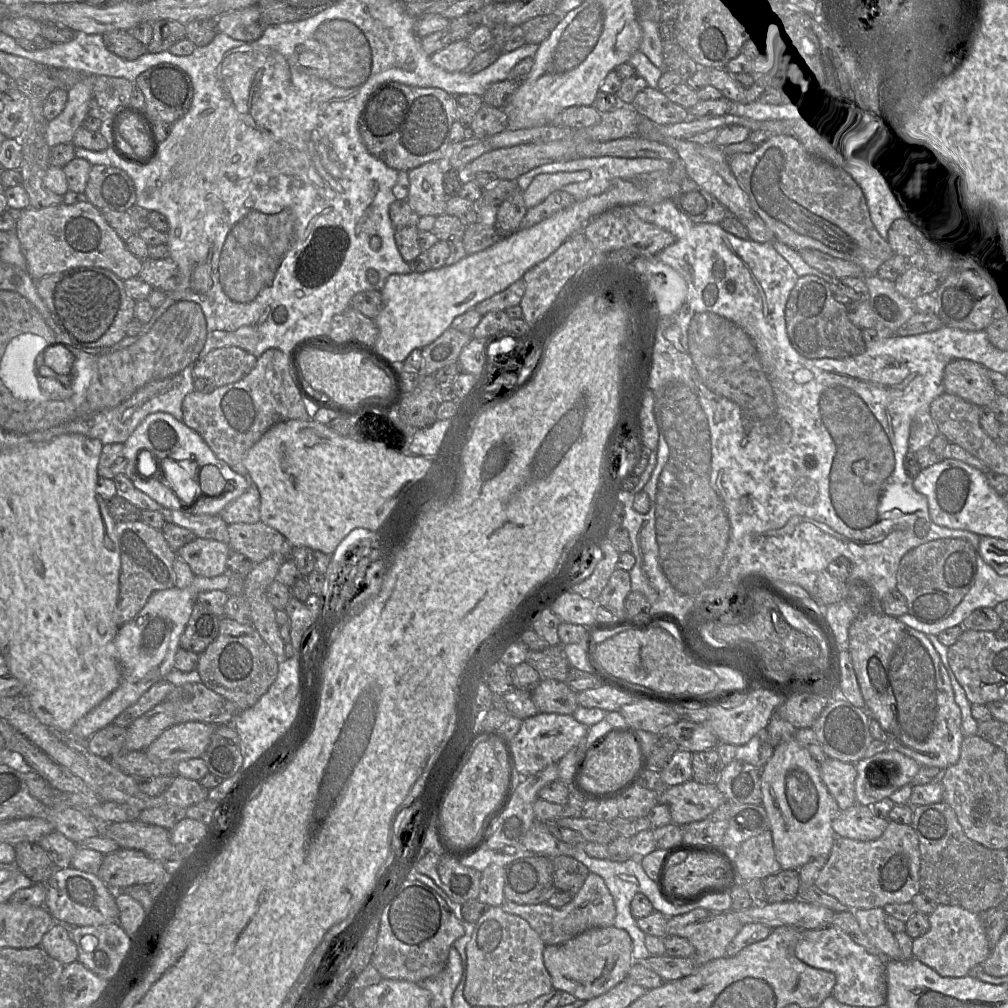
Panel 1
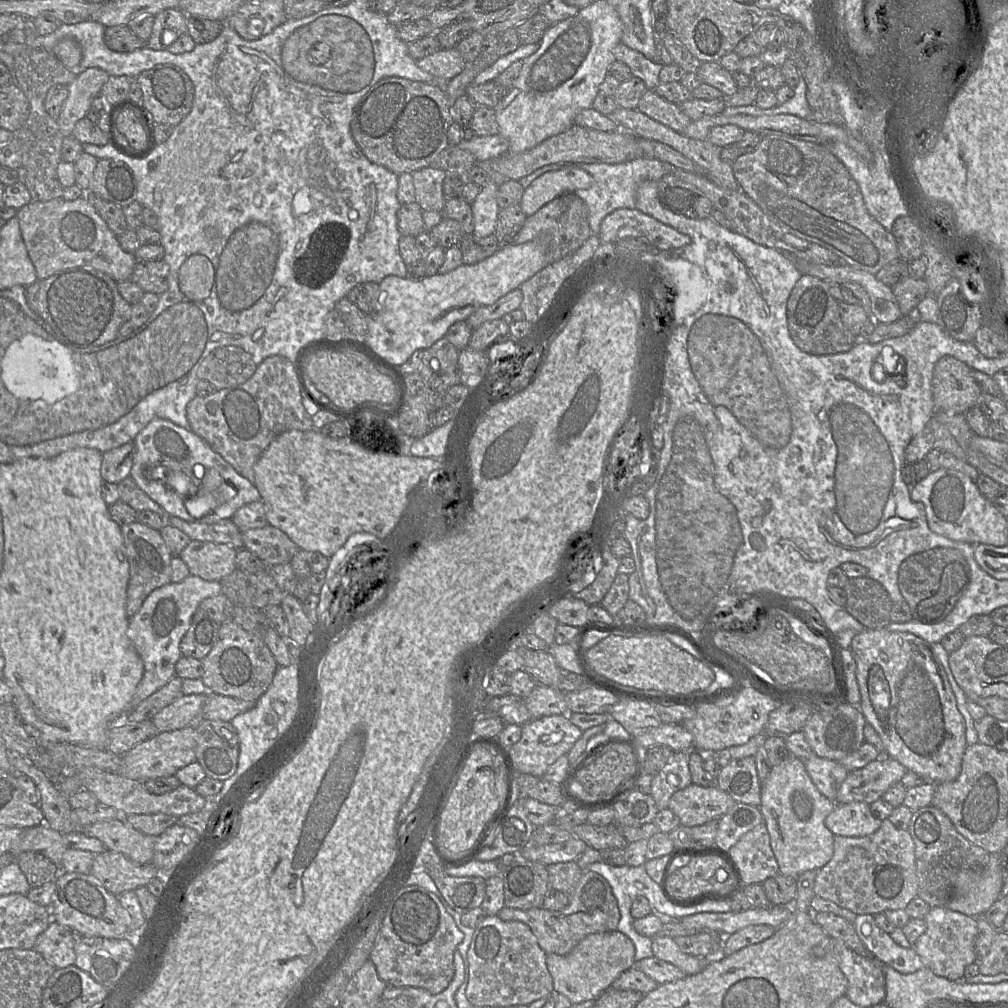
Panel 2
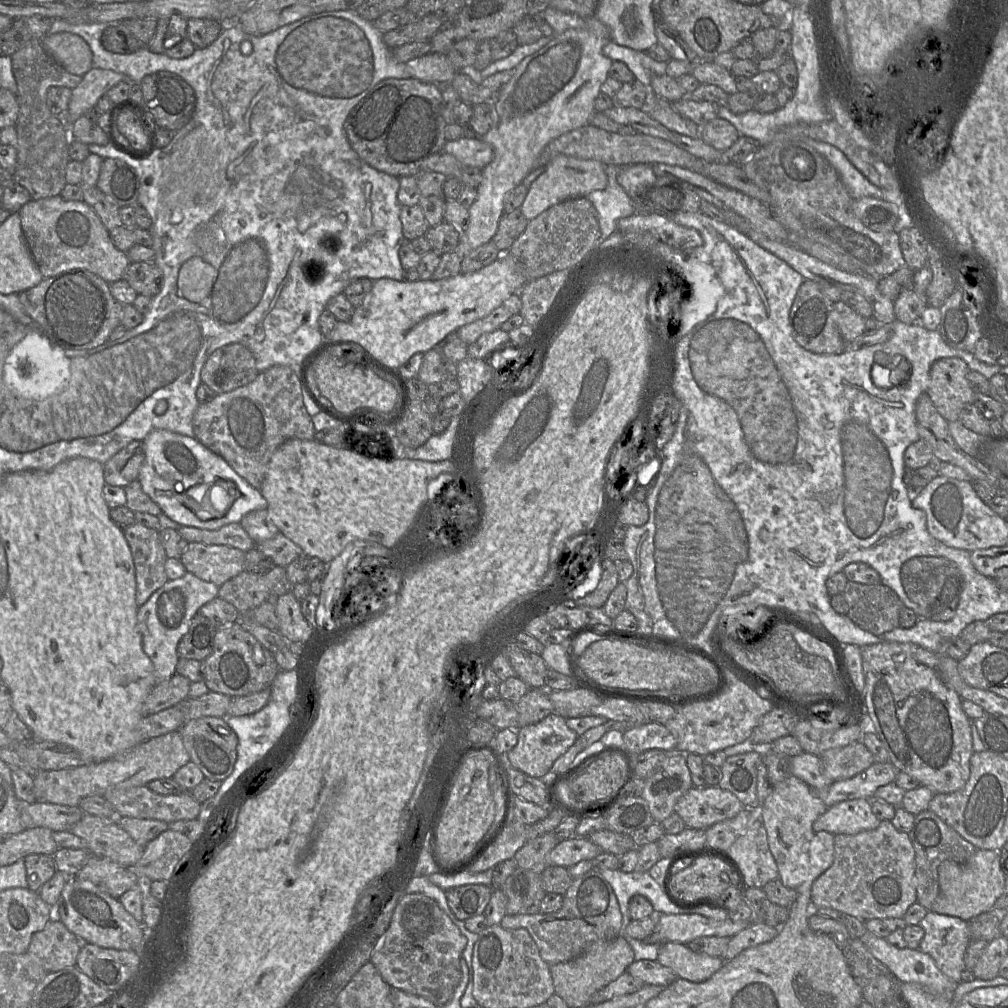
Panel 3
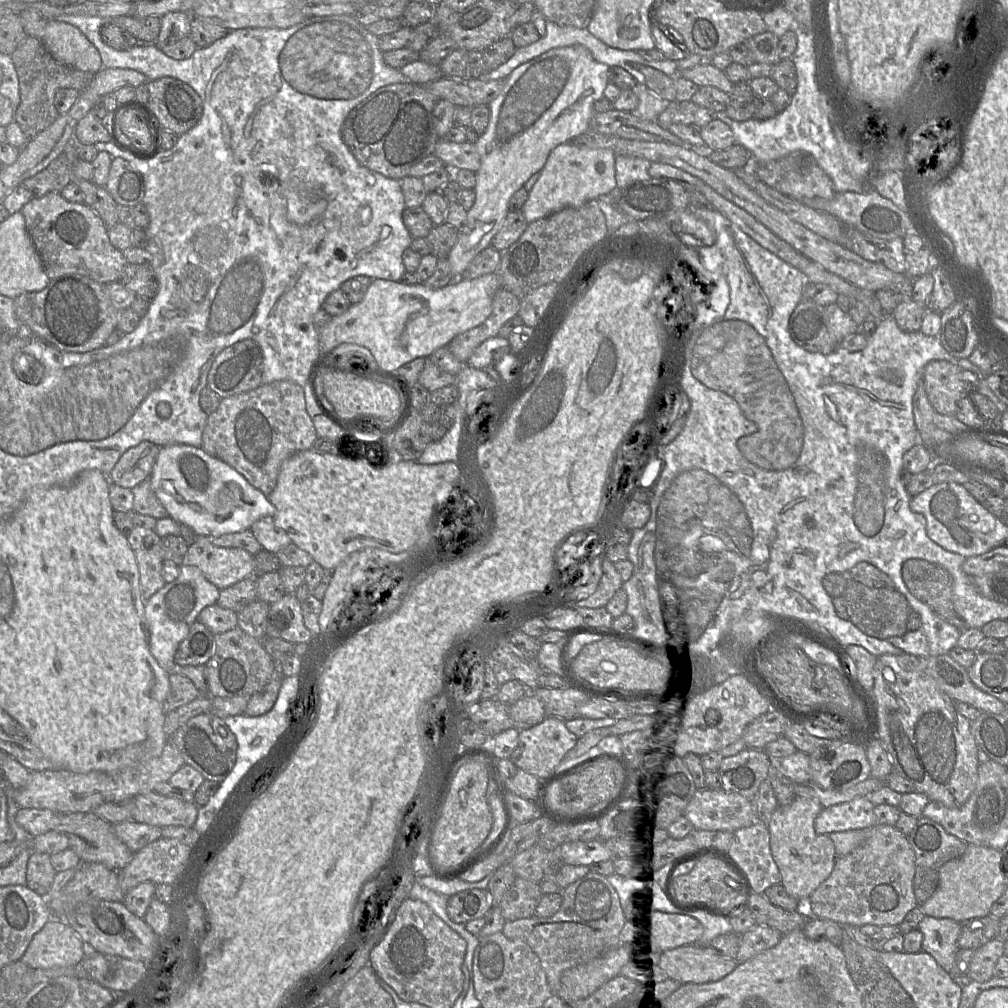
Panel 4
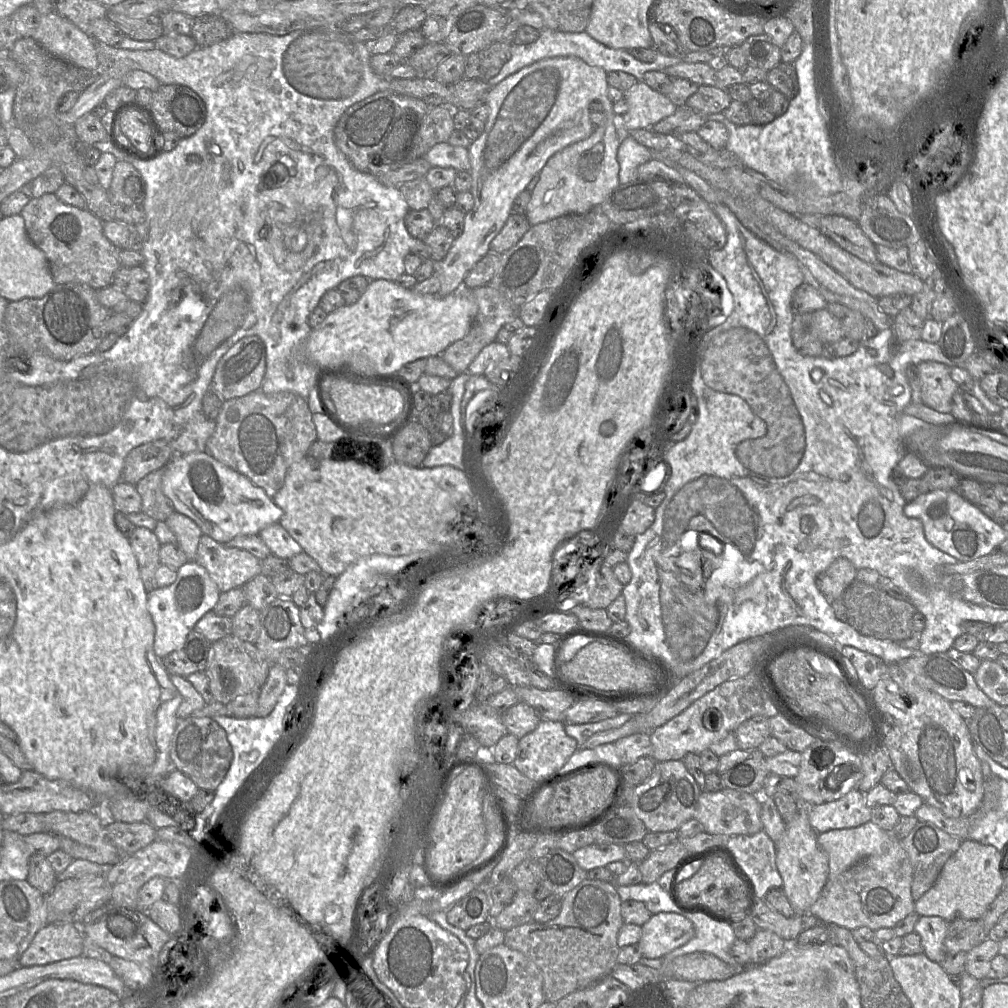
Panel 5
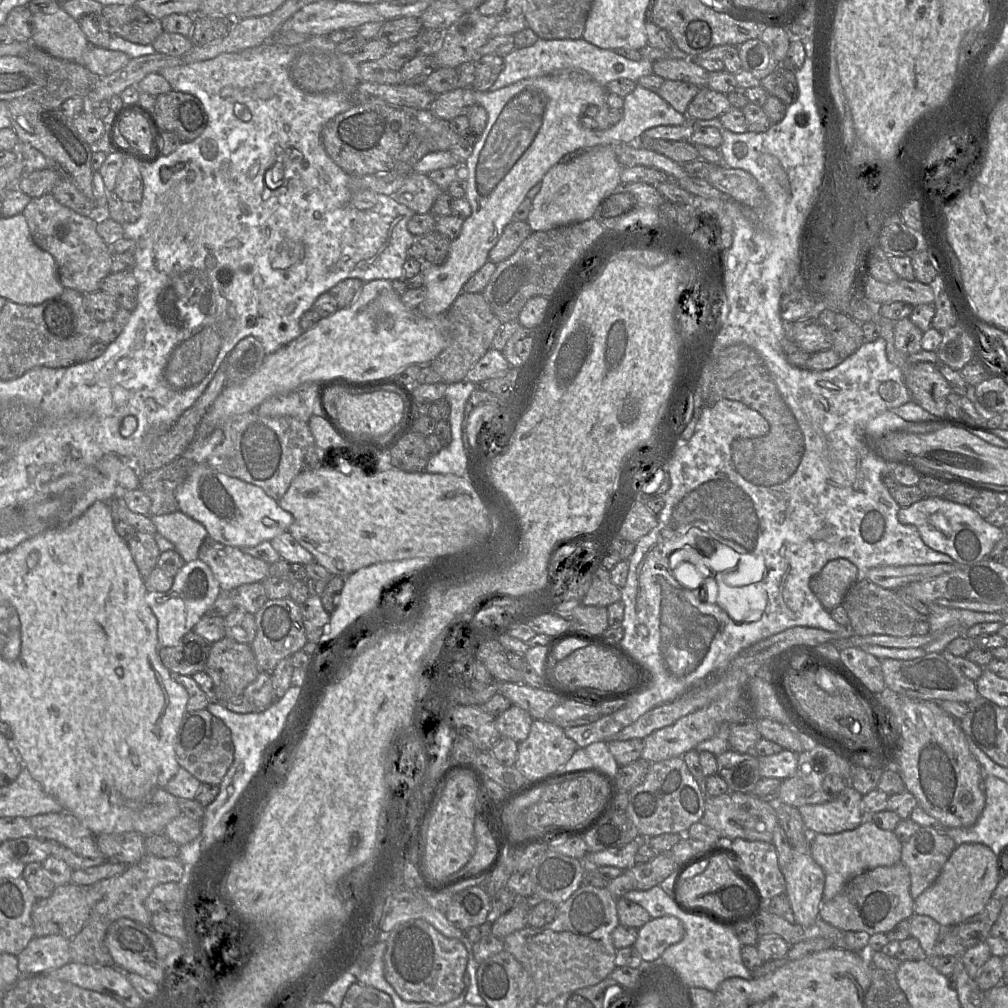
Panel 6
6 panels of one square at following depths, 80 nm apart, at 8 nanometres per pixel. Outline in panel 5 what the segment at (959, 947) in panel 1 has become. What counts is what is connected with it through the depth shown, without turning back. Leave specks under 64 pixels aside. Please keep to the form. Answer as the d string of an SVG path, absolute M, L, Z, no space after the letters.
M920 916L914 932L921 937L923 953L936 963L941 963L947 955L944 941L949 922L938 916Z

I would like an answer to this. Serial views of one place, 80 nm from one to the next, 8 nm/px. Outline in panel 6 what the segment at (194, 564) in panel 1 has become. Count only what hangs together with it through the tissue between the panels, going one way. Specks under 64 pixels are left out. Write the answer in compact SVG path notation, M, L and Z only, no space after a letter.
M209 536L200 546L198 559L209 566L221 591L230 592L241 585L263 582L269 577L270 564Z

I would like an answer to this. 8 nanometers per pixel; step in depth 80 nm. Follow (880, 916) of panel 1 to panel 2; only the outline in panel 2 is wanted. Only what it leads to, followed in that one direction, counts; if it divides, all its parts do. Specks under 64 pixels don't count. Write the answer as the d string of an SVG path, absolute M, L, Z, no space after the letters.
M857 915L854 927L862 943L882 965L891 966L901 974L911 974L925 967L913 947L899 946L876 925L874 915Z

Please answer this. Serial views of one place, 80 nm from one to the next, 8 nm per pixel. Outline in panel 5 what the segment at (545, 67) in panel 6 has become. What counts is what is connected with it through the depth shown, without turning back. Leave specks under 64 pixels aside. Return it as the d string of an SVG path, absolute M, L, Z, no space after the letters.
M544 28L540 31L539 38L526 45L513 45L511 58L501 68L500 72L487 83L494 87L508 76L516 73L520 69L529 66L537 61L556 57L577 57L590 66L602 68L606 73L622 71L631 74L638 82L643 81L643 75L649 71L664 71L670 66L683 62L683 57L665 56L657 51L655 60L651 63L641 62L628 53L627 50L617 50L608 48L590 37L585 31L581 33L569 33L554 31Z

